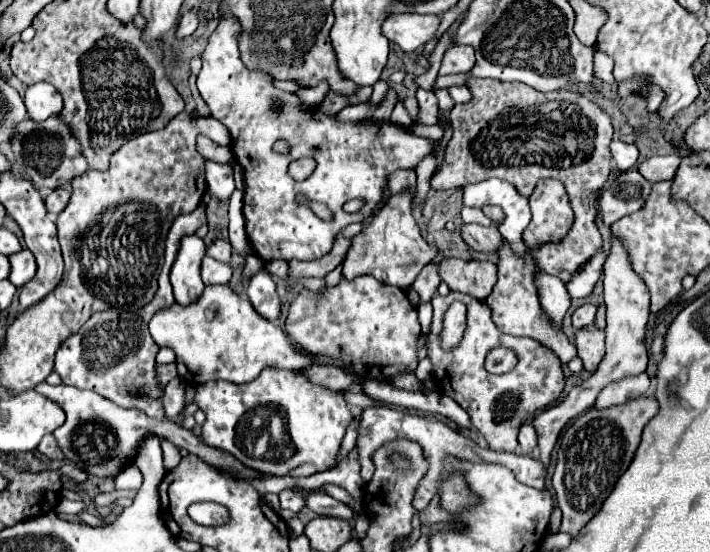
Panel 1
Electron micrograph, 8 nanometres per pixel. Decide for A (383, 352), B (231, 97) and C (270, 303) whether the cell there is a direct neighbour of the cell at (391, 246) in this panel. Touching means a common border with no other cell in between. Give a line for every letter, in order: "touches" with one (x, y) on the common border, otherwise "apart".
A: touches (376, 278)
B: touches (371, 214)
C: apart

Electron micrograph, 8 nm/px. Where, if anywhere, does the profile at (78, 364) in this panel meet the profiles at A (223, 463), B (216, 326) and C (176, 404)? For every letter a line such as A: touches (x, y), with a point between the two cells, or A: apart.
A: touches (112, 401)
B: touches (151, 318)
C: touches (162, 401)

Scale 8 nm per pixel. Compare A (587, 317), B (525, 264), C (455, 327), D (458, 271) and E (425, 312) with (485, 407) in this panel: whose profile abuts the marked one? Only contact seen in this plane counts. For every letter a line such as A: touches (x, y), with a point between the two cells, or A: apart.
A: apart
B: touches (522, 335)
C: touches (442, 326)
D: touches (467, 294)
E: touches (432, 317)

